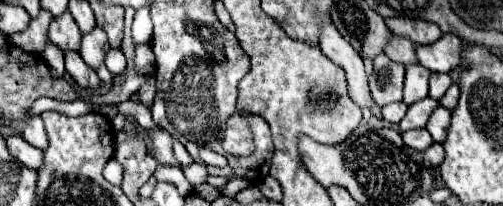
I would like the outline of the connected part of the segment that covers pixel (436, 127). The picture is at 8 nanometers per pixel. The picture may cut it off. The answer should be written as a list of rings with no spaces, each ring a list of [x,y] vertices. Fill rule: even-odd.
[[[439,106],[439,108],[431,114],[429,124],[427,124],[427,130],[429,130],[429,134],[433,136],[435,142],[443,142],[443,140],[447,138],[447,128],[449,128],[449,124],[451,124],[451,112],[449,112],[447,108]]]

